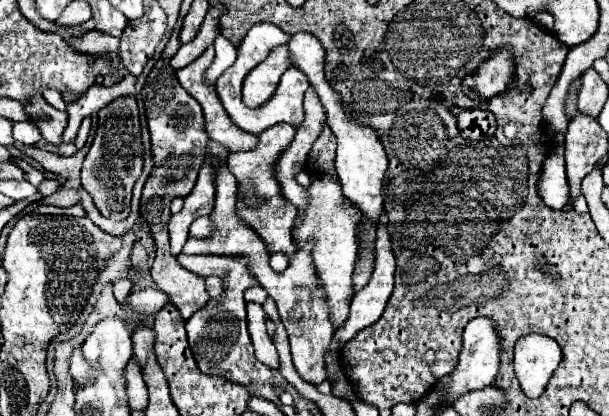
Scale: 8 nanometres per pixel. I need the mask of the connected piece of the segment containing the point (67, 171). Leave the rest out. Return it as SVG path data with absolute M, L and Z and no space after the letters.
M16 144L16 148L20 152L28 154L30 158L34 158L44 170L54 172L54 174L62 174L62 176L74 176L74 204L78 204L78 200L80 200L80 190L82 190L82 184L80 184L80 168L82 168L82 162L84 162L84 158L88 154L88 146L90 144L86 144L74 156L64 158L64 156L56 156L56 154L48 152L48 150L36 148L36 146Z

